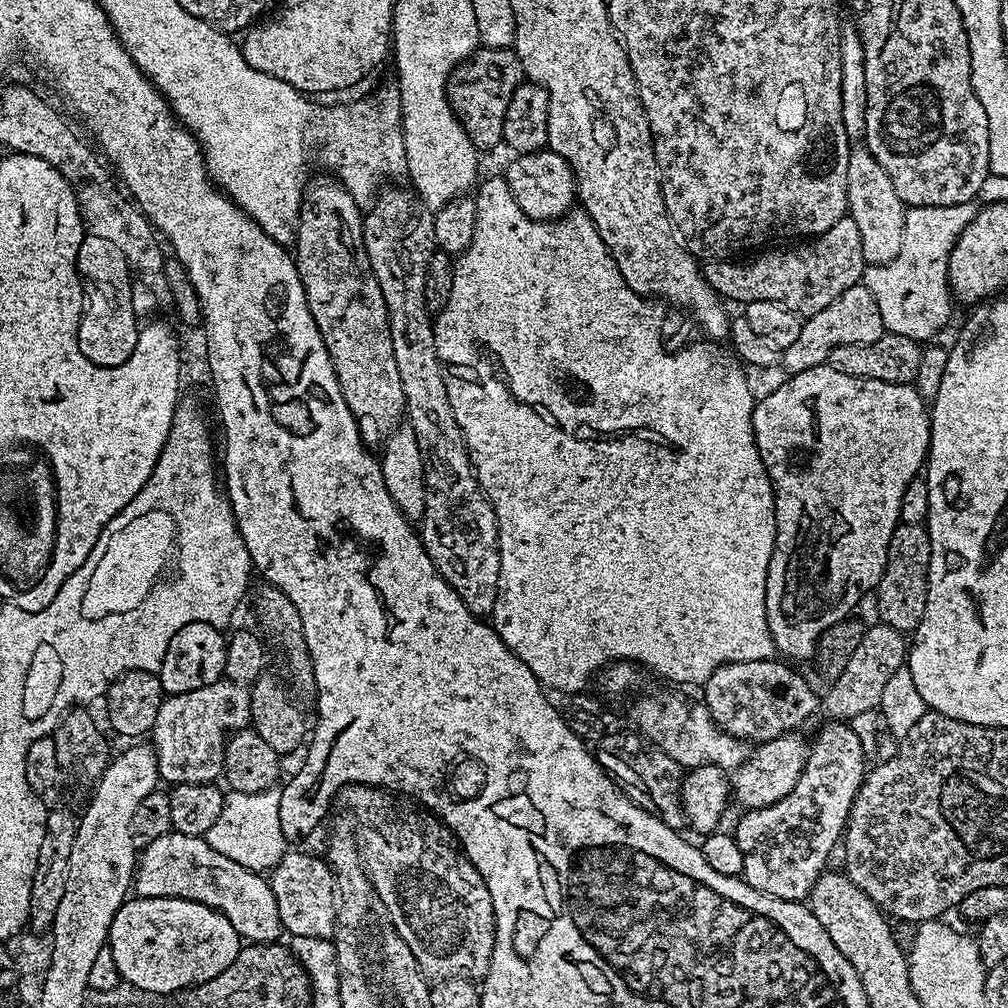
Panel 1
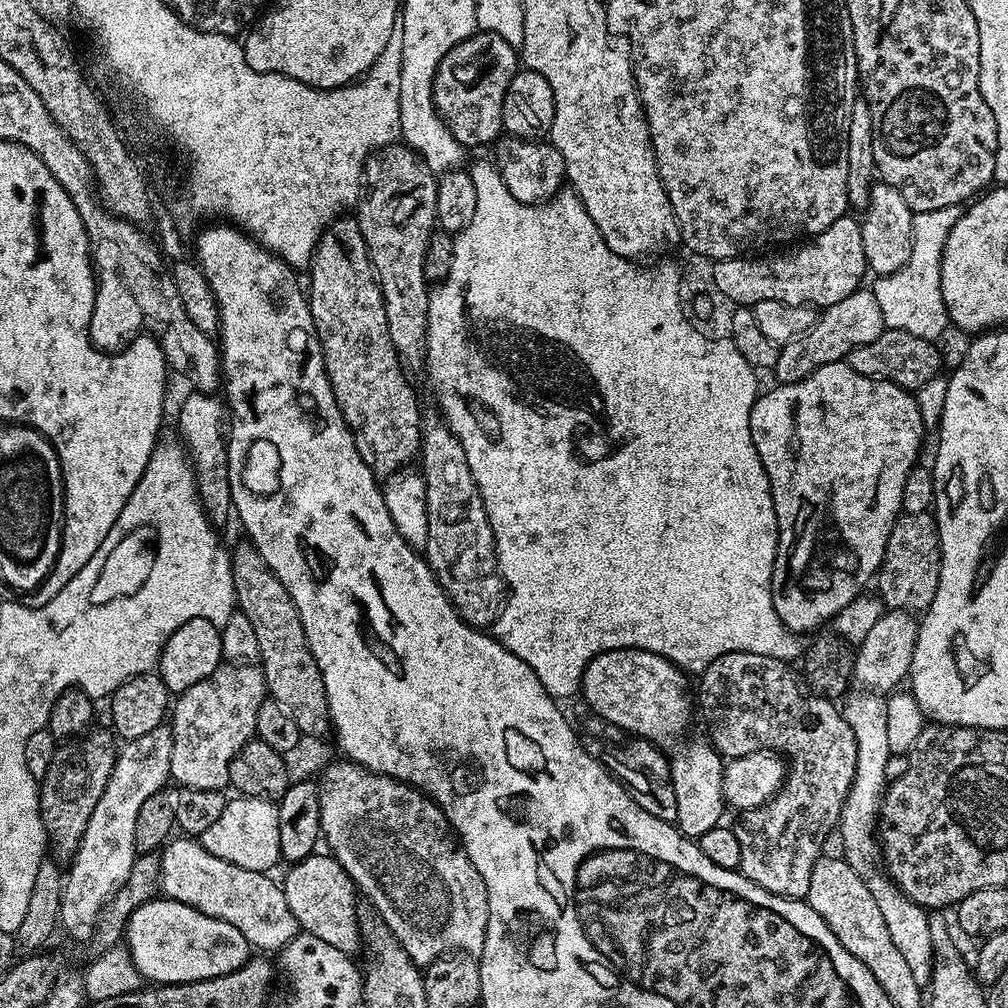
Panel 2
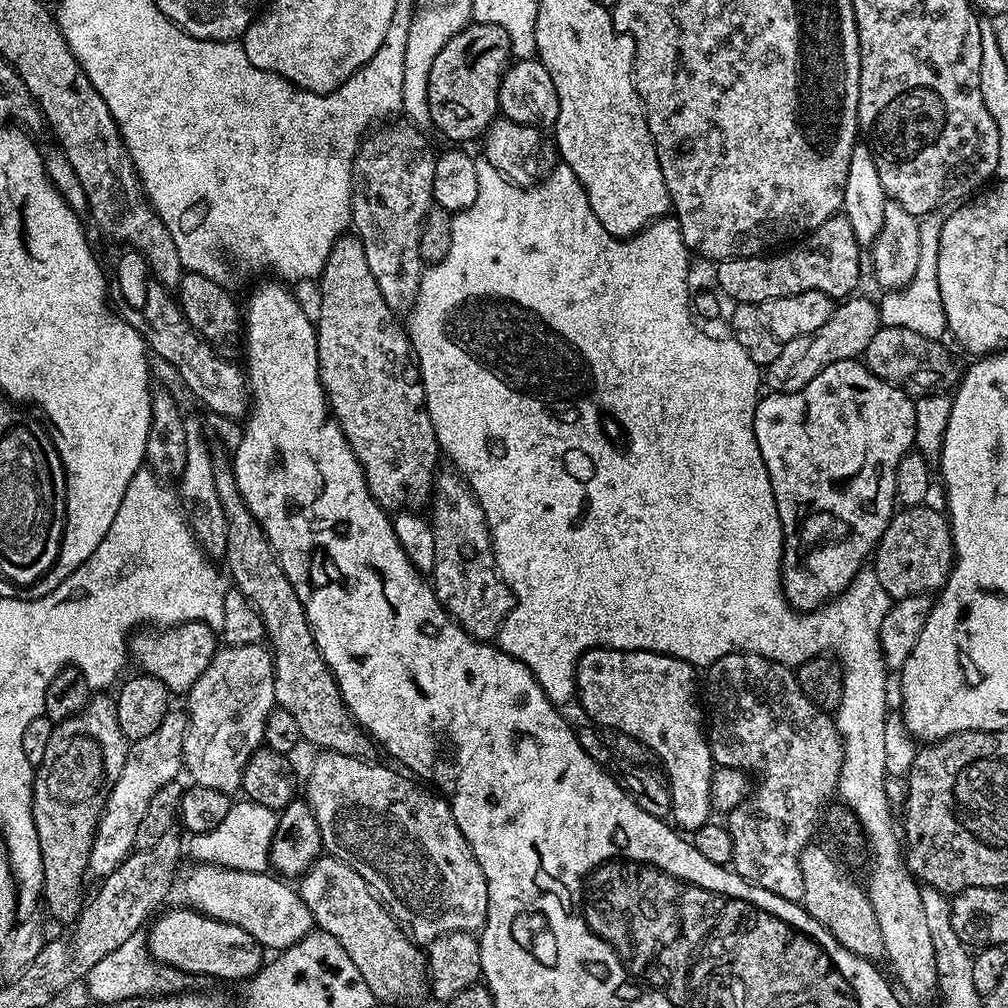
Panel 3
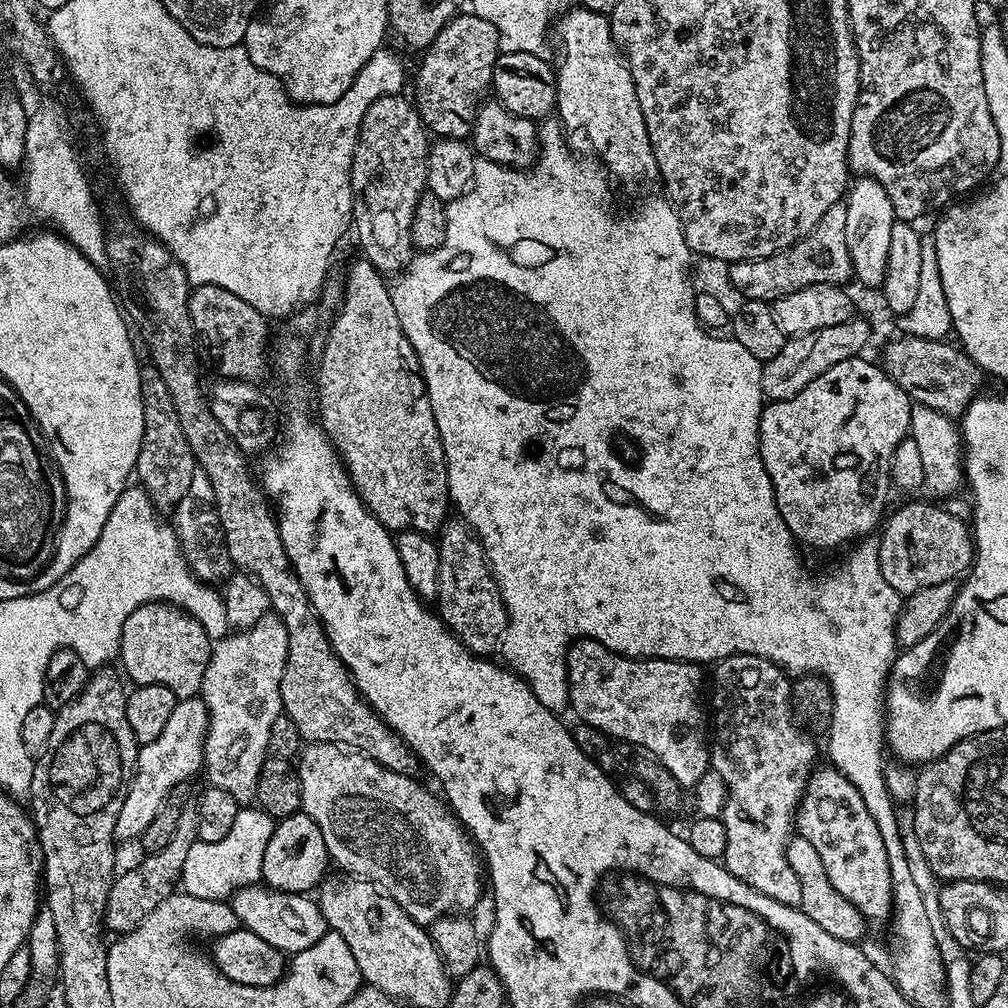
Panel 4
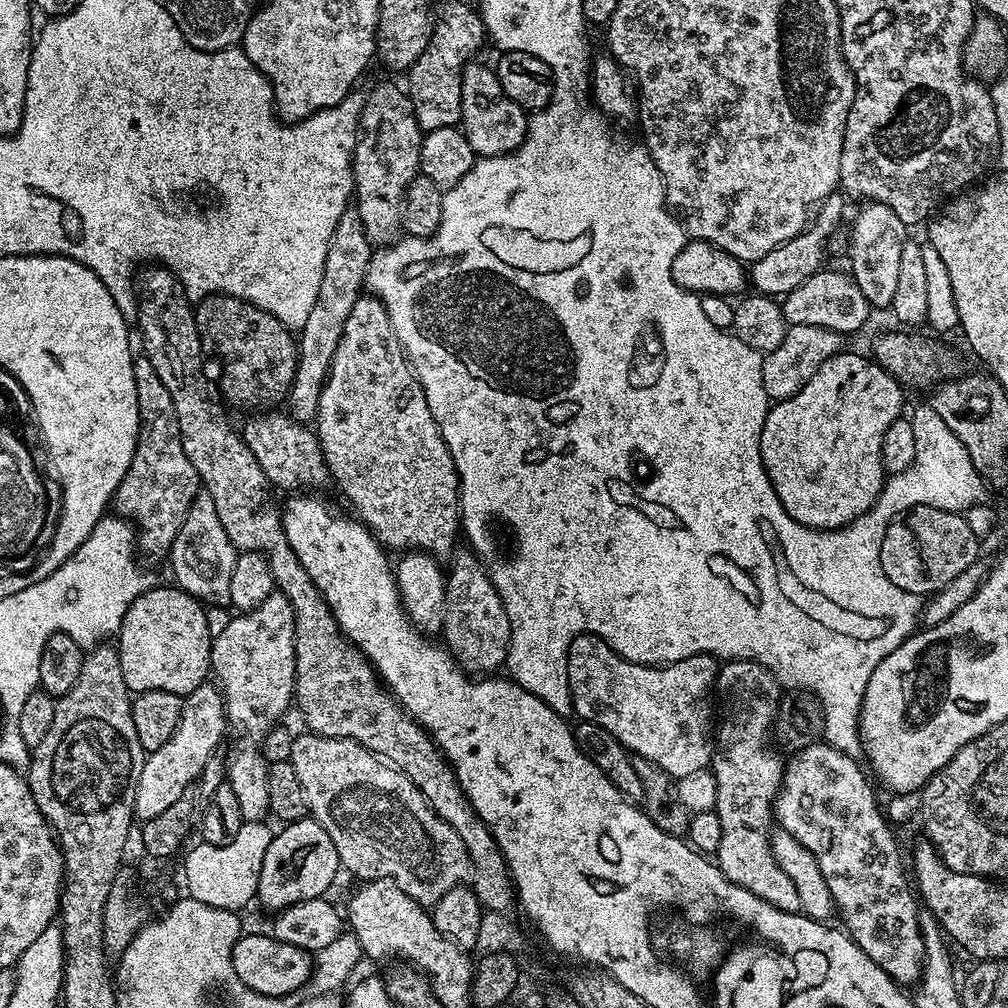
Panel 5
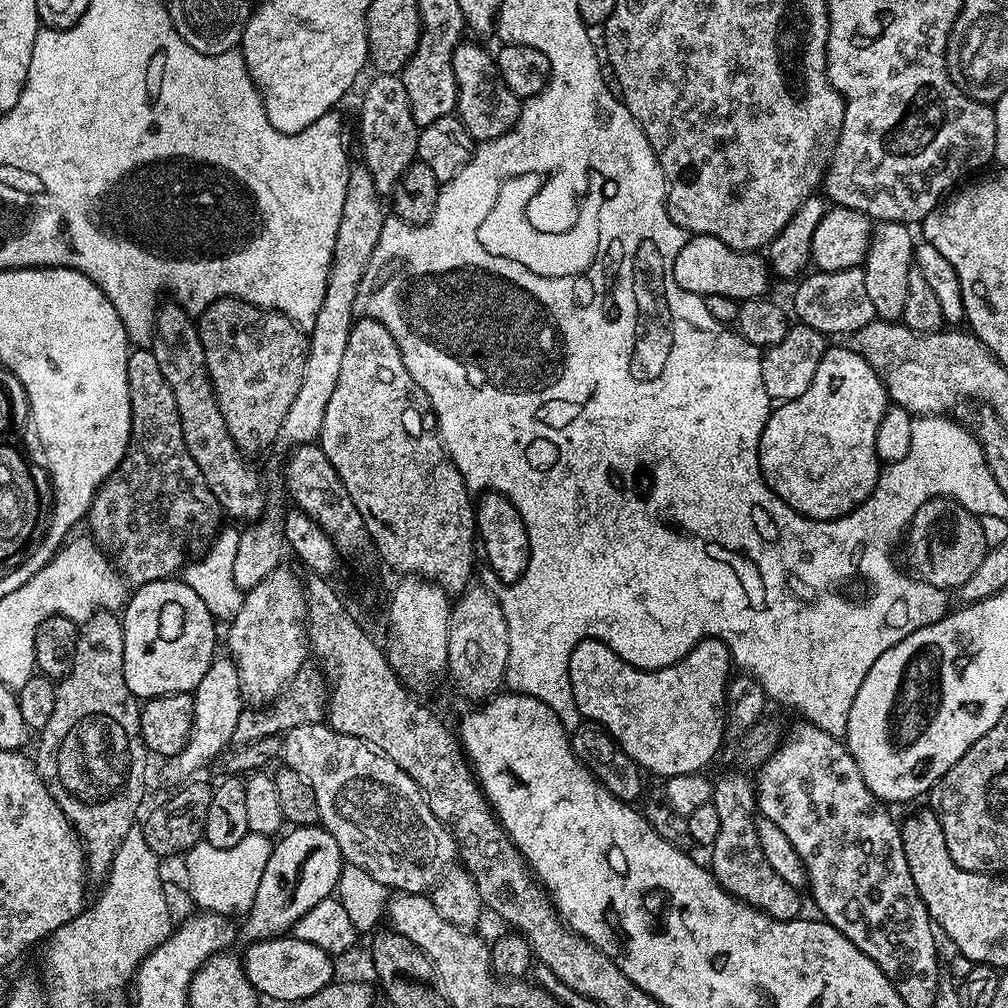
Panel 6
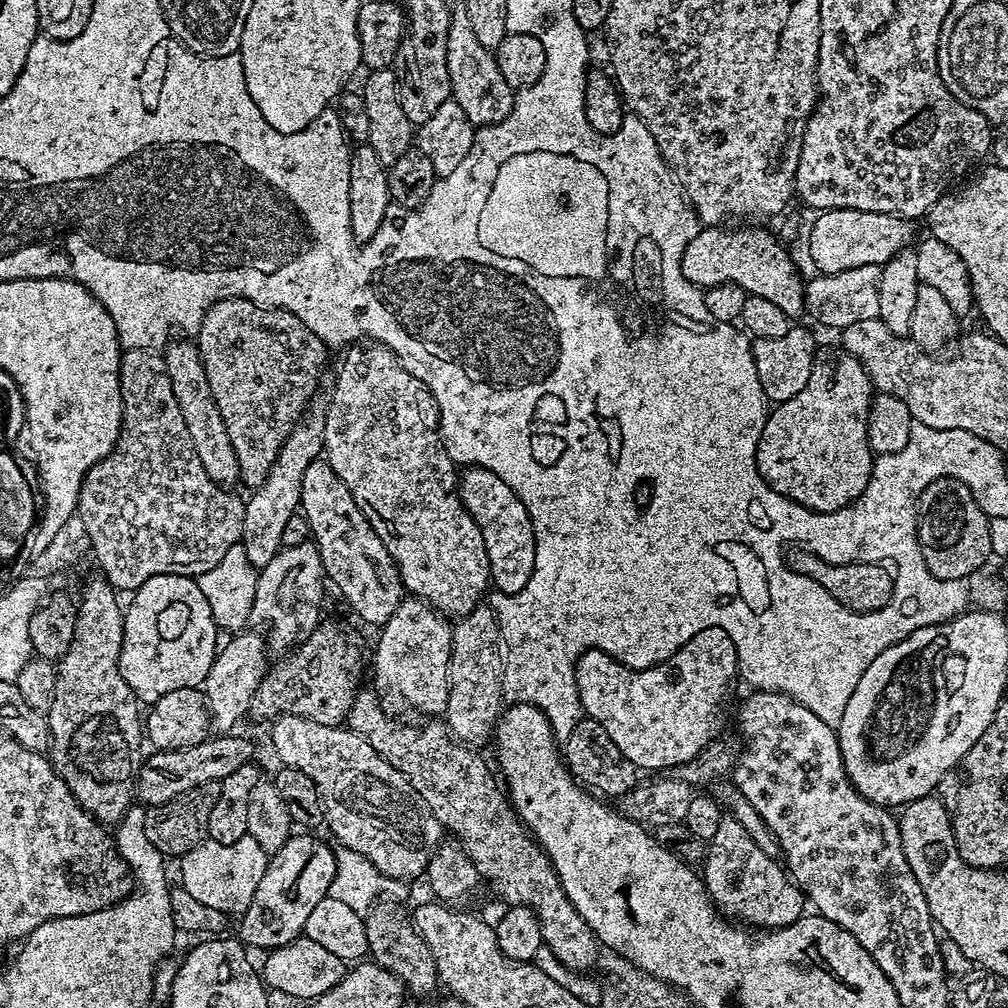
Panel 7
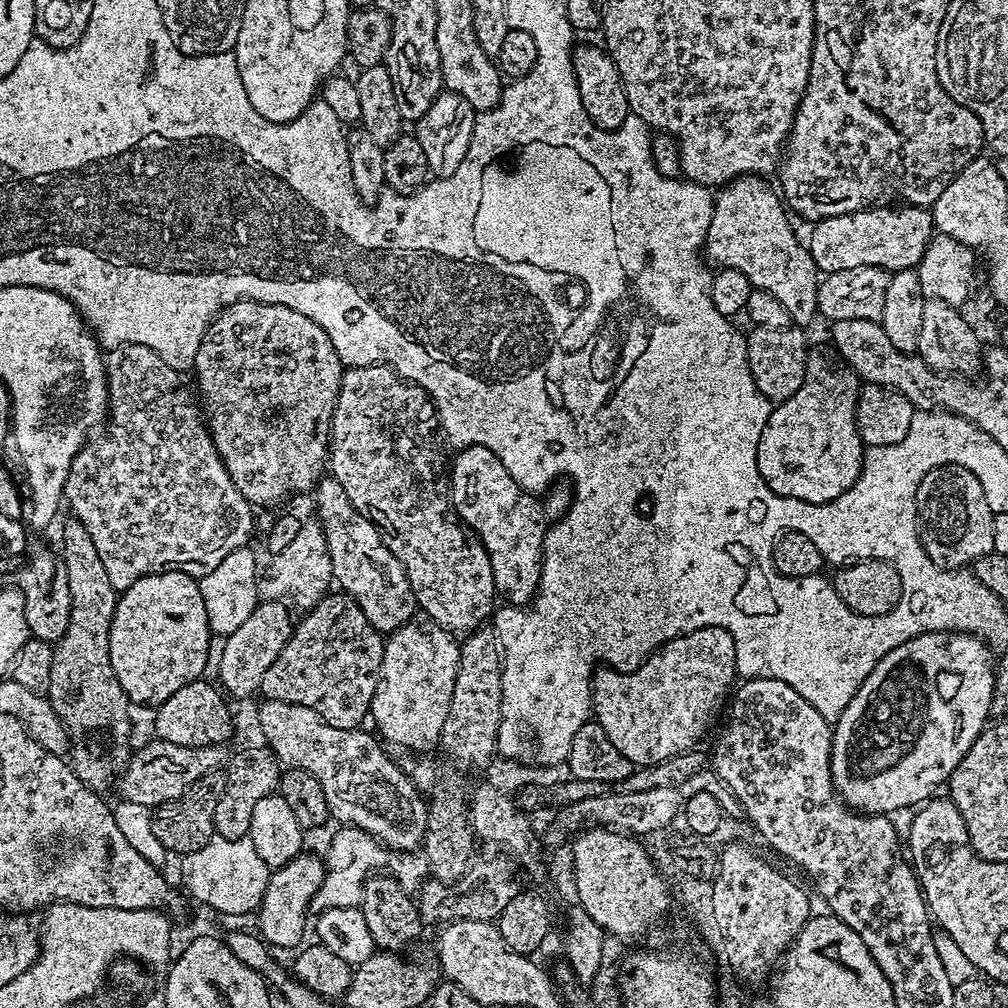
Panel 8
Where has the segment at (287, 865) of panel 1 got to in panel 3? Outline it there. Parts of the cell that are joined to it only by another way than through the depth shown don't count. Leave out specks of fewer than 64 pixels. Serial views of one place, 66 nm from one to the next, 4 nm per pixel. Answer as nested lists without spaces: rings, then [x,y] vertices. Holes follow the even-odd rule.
[[[321,855],[298,880],[302,902],[312,915],[313,925],[330,934],[350,954],[354,966],[362,970],[366,986],[380,1000],[416,1000],[426,992],[426,956],[421,945],[397,924],[371,888],[346,862],[336,856]]]

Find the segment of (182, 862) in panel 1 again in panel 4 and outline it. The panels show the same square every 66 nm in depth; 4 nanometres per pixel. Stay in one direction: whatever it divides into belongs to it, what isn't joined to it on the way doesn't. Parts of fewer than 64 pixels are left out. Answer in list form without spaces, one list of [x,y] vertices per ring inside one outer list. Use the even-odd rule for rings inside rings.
[[[253,886],[240,888],[237,892],[232,893],[230,903],[237,921],[243,927],[247,928],[249,932],[258,934],[258,938],[262,938],[262,942],[274,946],[279,952],[285,954],[295,954],[314,946],[314,942],[318,942],[318,938],[322,938],[330,930],[319,903],[308,894],[277,892],[275,888],[267,886]]]

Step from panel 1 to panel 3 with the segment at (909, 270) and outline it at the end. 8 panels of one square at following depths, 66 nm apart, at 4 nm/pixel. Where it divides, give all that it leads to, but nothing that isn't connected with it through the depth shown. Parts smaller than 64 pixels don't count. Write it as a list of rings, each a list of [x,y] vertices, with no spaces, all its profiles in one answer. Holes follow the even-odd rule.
[[[936,218],[920,220],[922,250],[918,254],[918,270],[905,288],[899,289],[892,300],[892,308],[880,308],[880,323],[883,327],[898,326],[922,334],[922,338],[940,340],[948,332],[945,311],[942,306],[942,293],[938,286],[938,246],[941,221]]]

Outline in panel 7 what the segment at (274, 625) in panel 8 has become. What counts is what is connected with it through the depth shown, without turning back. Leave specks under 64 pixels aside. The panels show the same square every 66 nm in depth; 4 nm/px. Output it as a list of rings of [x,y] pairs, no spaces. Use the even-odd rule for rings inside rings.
[[[240,630],[228,645],[221,647],[210,666],[210,674],[203,682],[204,699],[208,702],[208,712],[212,715],[212,728],[217,733],[228,734],[245,715],[249,715],[254,698],[254,690],[262,682],[264,673],[270,666],[269,653],[266,651],[266,640],[263,635],[249,630]]]

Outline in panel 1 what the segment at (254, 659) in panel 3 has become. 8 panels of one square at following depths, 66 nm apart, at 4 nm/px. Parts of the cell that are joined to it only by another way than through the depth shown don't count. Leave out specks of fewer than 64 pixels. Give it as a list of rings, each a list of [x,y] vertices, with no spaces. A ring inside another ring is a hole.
[[[221,678],[214,681],[210,686],[202,686],[198,690],[190,690],[186,694],[178,694],[177,696],[169,695],[161,700],[160,709],[158,710],[158,718],[154,722],[150,733],[150,743],[156,749],[156,761],[158,762],[158,770],[160,771],[160,780],[165,785],[174,784],[211,784],[219,781],[224,774],[224,747],[228,744],[228,738],[231,733],[238,732],[242,728],[249,727],[252,723],[252,715],[250,714],[250,698],[251,691],[245,685],[236,684],[233,680]]]

